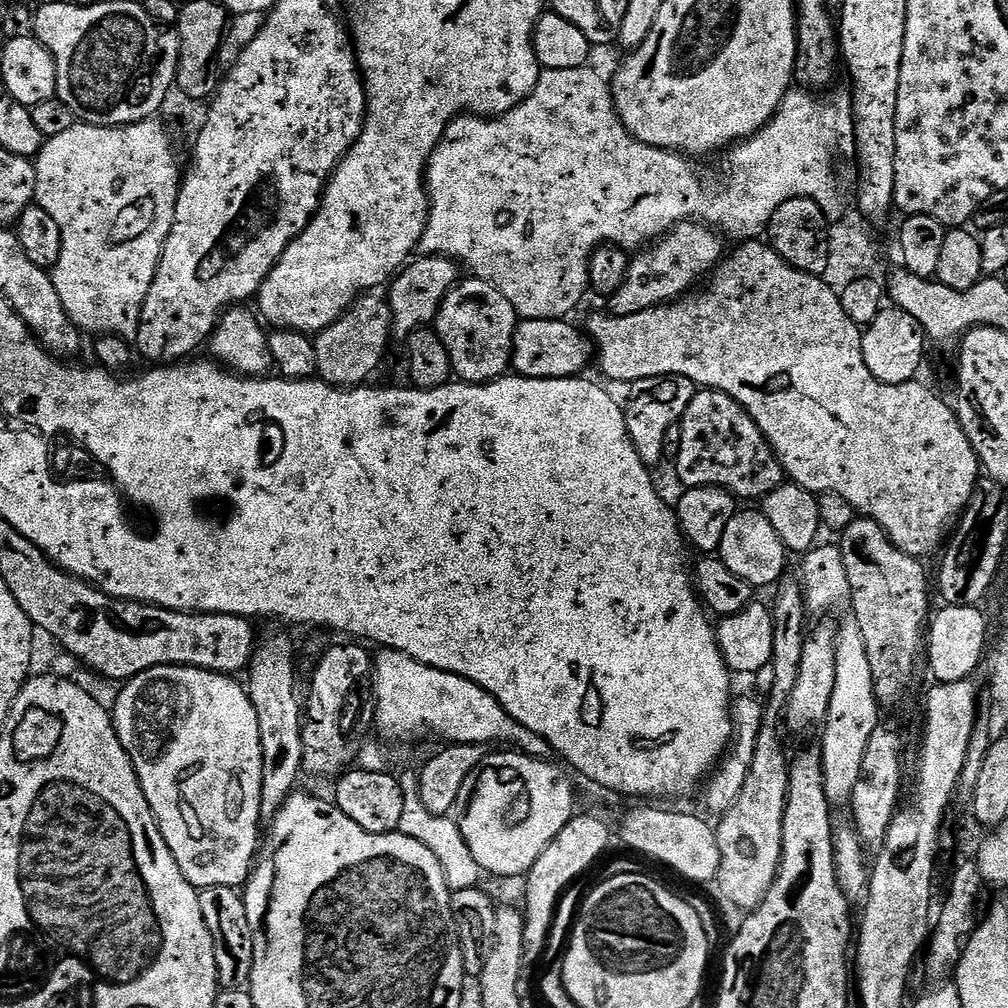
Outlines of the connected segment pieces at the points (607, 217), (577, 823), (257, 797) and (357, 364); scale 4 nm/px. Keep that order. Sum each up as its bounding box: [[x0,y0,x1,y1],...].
[[419,66,856,320],[524,815,614,956],[111,666,262,889],[314,294,393,388]]

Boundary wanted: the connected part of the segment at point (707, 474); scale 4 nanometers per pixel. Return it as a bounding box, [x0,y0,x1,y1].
[674,391,785,502]

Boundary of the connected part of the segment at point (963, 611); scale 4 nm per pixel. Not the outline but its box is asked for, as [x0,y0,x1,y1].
[926,607,988,684]

